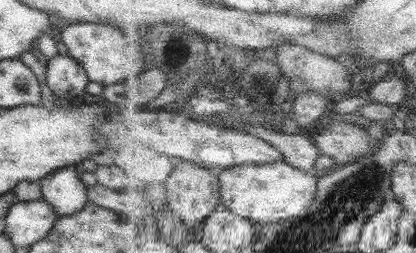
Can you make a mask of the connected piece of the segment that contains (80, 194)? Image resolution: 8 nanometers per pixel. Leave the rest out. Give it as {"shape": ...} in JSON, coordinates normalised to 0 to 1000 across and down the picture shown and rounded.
{"shape":[[[180,652],[142,668],[89,723],[101,794],[125,818],[135,854],[168,854],[195,834],[207,806],[207,739],[188,704]]]}

